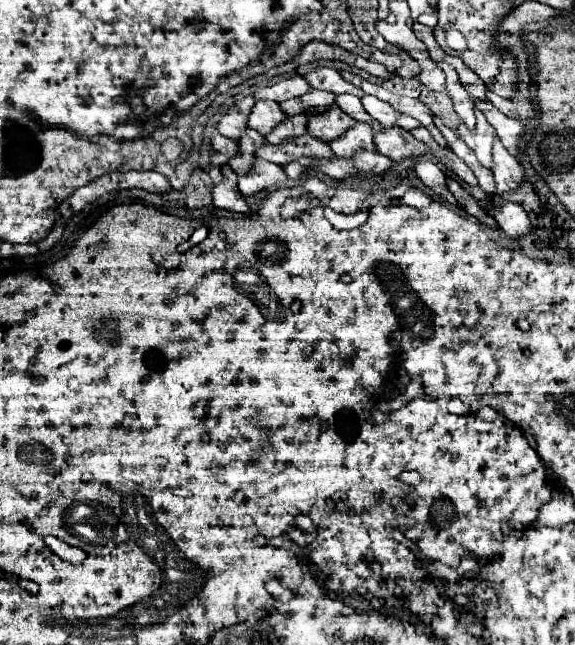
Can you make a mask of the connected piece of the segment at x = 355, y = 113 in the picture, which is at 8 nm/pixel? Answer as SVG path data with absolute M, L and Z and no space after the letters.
M337 95L337 105L347 113L351 115L355 121L363 121L363 123L369 123L373 129L383 129L361 105L361 101L355 97L355 95Z

